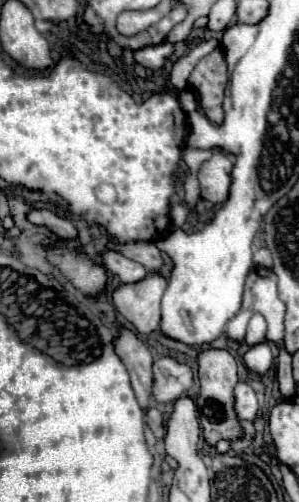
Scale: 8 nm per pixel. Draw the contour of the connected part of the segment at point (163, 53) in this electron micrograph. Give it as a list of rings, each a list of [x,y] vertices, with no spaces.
[[[163,43],[163,45],[149,45],[143,49],[133,51],[133,59],[149,69],[161,69],[165,65],[165,61],[169,59],[169,55],[173,53],[173,45],[171,43]]]

